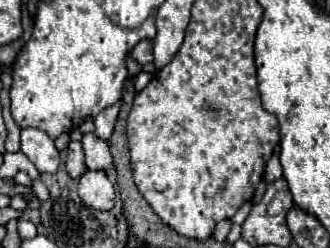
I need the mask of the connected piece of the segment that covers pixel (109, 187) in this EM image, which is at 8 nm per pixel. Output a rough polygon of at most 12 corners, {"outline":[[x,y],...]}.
{"outline":[[86,169],[78,195],[86,205],[108,211],[114,185],[104,171]]}

